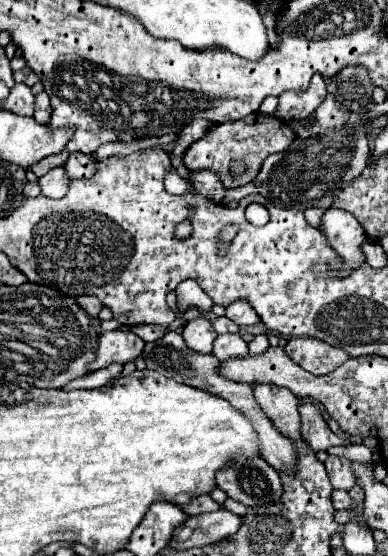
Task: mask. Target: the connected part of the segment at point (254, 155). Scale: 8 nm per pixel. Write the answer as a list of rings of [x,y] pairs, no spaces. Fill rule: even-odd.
[[[261,112],[255,114],[249,114],[241,120],[229,120],[229,122],[223,122],[223,124],[215,124],[211,126],[211,130],[197,142],[193,142],[185,154],[183,154],[183,164],[189,168],[189,170],[213,170],[221,176],[223,184],[227,188],[237,188],[237,186],[243,186],[247,182],[253,182],[261,170],[261,164],[263,160],[269,156],[269,154],[275,154],[275,152],[283,152],[285,148],[289,148],[289,144],[293,142],[295,138],[295,130],[281,118],[277,116],[265,116]],[[233,160],[241,160],[245,162],[245,172],[235,178],[229,170],[231,162]]]

